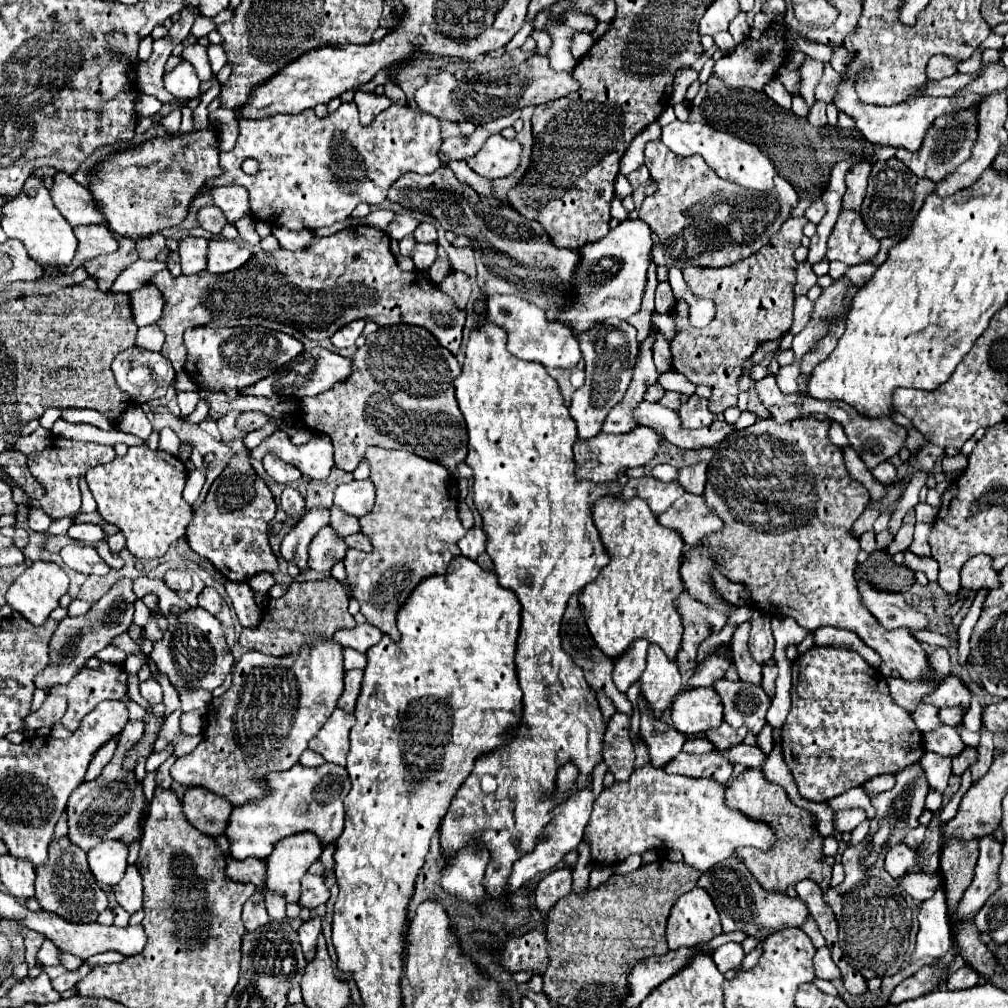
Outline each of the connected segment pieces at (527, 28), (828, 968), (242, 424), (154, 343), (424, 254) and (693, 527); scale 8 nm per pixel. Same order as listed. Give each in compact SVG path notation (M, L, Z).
M525 22L522 28L514 35L514 37L505 46L506 52L520 48L534 30L533 22Z
M827 947L817 949L815 953L815 975L821 979L841 979L841 971L837 969L835 961L831 959L831 953Z
M257 411L242 413L237 420L237 427L241 430L255 431L263 427L270 417Z
M157 325L141 327L135 345L147 351L159 351L161 349L161 329Z
M417 243L413 249L411 259L415 261L417 269L427 269L437 259L437 243Z
M685 493L685 497L661 513L659 523L679 531L683 541L691 547L701 545L709 533L717 533L725 527L713 509L705 505L705 499L693 493Z

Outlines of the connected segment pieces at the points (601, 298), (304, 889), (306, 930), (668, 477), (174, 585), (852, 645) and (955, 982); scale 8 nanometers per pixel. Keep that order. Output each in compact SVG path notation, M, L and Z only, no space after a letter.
M627 219L611 229L603 239L579 249L583 257L583 267L577 269L575 295L577 301L571 311L559 313L555 309L547 311L551 321L561 321L577 331L587 331L595 323L603 323L611 317L627 319L641 305L641 295L645 287L645 273L649 267L651 253L651 229L641 219Z
M305 875L303 881L301 881L299 903L303 907L315 909L317 905L327 903L327 899L329 899L329 889L323 883L323 877L319 877L319 875Z
M311 917L307 921L301 923L299 927L299 943L303 947L305 959L313 959L315 957L315 947L317 947L317 935L321 933L321 919L319 917Z
M655 465L649 473L661 481L675 481L677 479L677 469L671 465Z
M167 571L167 575L165 575L163 581L165 581L167 587L171 587L173 591L189 591L189 589L193 587L191 577L189 577L187 573L183 573L183 571Z
M823 627L823 629L815 631L815 645L833 645L833 647L851 649L851 651L857 651L859 655L863 655L865 661L867 661L873 669L879 669L879 667L881 667L881 657L879 657L879 653L871 651L851 630Z
M965 965L965 967L957 969L955 973L951 973L945 985L947 985L947 989L971 989L971 987L975 987L979 983L981 983L979 973Z

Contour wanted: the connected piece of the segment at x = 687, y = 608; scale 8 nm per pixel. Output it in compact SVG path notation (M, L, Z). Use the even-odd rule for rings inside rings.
M687 591L677 601L677 609L683 617L683 627L685 627L681 645L687 651L689 661L695 661L695 653L697 653L699 643L703 639L707 639L709 635L719 633L723 629L723 625L727 623L727 619L723 613L713 611L713 609L705 607L703 603L691 599Z

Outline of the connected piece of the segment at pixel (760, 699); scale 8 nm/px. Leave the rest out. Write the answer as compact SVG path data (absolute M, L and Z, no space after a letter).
M717 679L713 689L719 693L725 705L725 721L731 727L749 727L753 735L757 735L765 721L765 713L771 705L771 699L763 689L747 681L729 681Z

